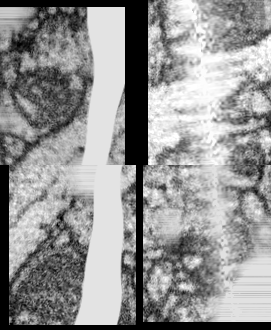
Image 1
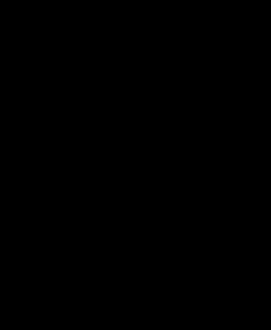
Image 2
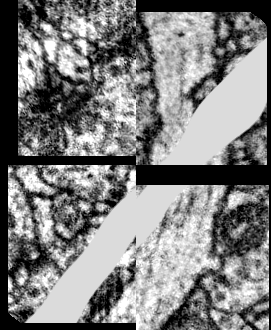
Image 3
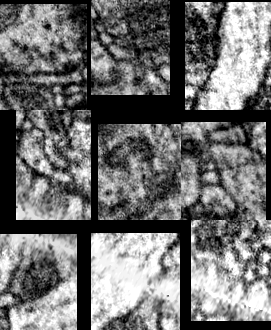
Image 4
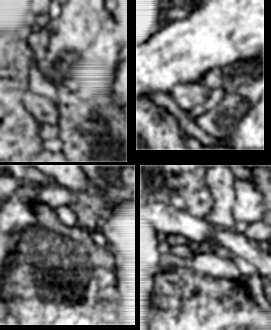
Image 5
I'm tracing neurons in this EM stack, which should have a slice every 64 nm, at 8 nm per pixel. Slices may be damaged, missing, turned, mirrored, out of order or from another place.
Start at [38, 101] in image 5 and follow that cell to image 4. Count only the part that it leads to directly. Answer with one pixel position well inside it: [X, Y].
[215, 198]

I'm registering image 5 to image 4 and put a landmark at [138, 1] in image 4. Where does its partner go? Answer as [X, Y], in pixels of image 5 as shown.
[79, 294]

